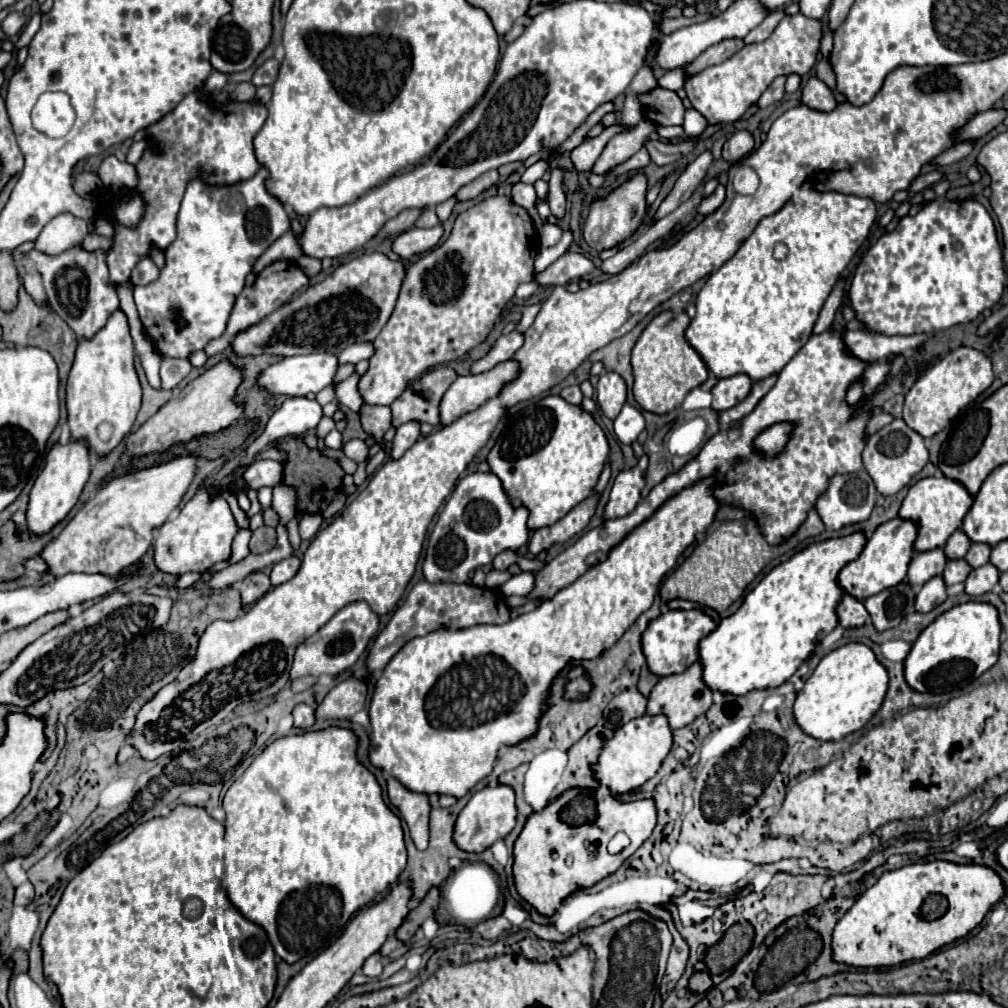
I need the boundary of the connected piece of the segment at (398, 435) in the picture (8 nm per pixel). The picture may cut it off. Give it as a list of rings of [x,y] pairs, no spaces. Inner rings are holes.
[[[411,420],[411,422],[401,424],[395,432],[395,438],[393,438],[391,458],[399,458],[407,448],[411,448],[419,440],[419,436],[421,436],[421,422]]]

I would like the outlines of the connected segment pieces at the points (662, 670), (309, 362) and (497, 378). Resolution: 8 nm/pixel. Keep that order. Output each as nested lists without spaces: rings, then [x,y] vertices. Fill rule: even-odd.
[[[669,610],[655,618],[647,632],[643,632],[643,652],[647,656],[649,670],[657,676],[671,676],[685,672],[691,664],[699,660],[699,642],[709,636],[717,624],[703,610]]]
[[[307,354],[307,356],[293,356],[293,358],[283,358],[277,364],[267,366],[259,376],[257,376],[257,386],[269,394],[275,396],[307,396],[309,392],[317,394],[325,386],[333,382],[333,376],[337,372],[337,356],[331,354]]]
[[[513,360],[497,364],[491,372],[483,372],[479,376],[459,376],[449,390],[445,392],[439,404],[439,422],[441,426],[451,424],[463,414],[479,408],[489,398],[497,396],[499,390],[517,376],[519,368]]]

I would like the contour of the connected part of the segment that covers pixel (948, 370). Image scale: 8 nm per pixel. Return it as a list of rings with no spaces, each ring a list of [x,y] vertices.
[[[957,348],[947,354],[941,362],[929,368],[905,394],[903,404],[903,420],[909,428],[913,428],[923,438],[935,436],[967,406],[971,404],[989,384],[993,382],[991,358],[973,350],[973,348]]]

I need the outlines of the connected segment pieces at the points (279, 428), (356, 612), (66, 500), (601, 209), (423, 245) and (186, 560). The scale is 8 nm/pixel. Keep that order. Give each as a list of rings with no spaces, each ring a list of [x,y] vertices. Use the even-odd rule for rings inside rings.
[[[287,398],[269,418],[263,434],[247,448],[247,456],[241,460],[241,464],[247,464],[253,460],[257,452],[261,452],[267,444],[273,444],[277,440],[289,438],[289,436],[303,436],[309,430],[315,430],[319,420],[323,418],[321,406],[315,400],[309,398]]]
[[[351,602],[345,608],[341,608],[315,636],[307,638],[303,644],[297,646],[293,666],[291,666],[291,678],[301,678],[301,676],[321,676],[329,674],[335,676],[343,672],[345,668],[353,666],[357,658],[365,652],[369,640],[375,636],[379,628],[379,616],[369,608],[367,602]]]
[[[69,440],[67,444],[55,442],[47,454],[45,468],[37,476],[31,494],[29,494],[29,508],[27,508],[27,528],[35,534],[45,534],[61,522],[69,510],[75,506],[87,478],[91,472],[91,456],[85,440]]]
[[[643,172],[631,176],[627,182],[623,182],[619,188],[615,188],[611,194],[607,194],[605,198],[597,198],[591,202],[589,206],[589,214],[583,226],[583,238],[585,242],[595,248],[597,252],[601,250],[609,250],[609,248],[617,248],[621,242],[629,240],[641,224],[653,224],[655,220],[649,218],[647,214],[647,176]],[[593,232],[599,232],[601,236],[595,238]]]
[[[437,224],[433,228],[411,228],[403,234],[399,234],[395,240],[393,240],[393,252],[399,254],[401,258],[411,258],[415,254],[421,254],[421,252],[427,252],[431,250],[439,238],[443,234],[443,226]]]
[[[201,484],[197,494],[181,508],[179,516],[175,520],[167,520],[163,526],[155,530],[153,541],[155,566],[161,572],[173,576],[181,576],[187,572],[203,574],[217,560],[229,558],[229,548],[235,534],[237,534],[237,524],[229,510],[227,500],[223,496],[211,496],[211,488]]]

